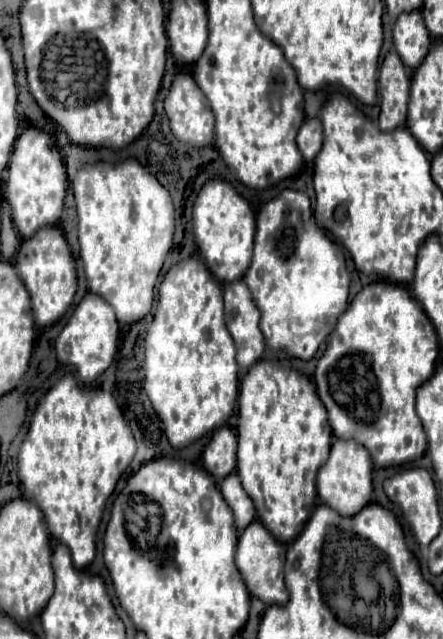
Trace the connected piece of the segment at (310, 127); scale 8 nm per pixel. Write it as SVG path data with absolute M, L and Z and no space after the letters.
M315 116L315 118L307 118L297 134L297 146L303 154L303 158L307 162L311 162L317 152L321 150L321 142L323 142L323 126L321 126L321 120Z

